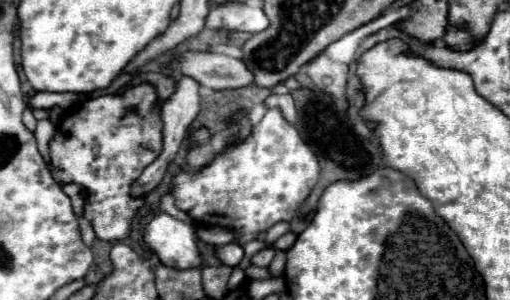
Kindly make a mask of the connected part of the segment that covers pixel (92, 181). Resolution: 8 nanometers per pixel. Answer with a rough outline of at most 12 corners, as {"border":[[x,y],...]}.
{"border":[[153,85],[83,101],[51,173],[91,195],[99,239],[129,235],[131,183],[161,153]]}

